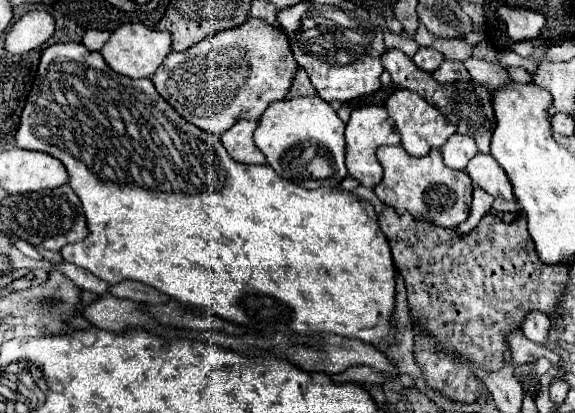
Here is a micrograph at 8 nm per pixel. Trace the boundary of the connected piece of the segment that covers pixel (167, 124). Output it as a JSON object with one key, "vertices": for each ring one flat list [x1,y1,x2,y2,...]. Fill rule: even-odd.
{"vertices":[[76,42,54,44,42,52,38,74,36,74,36,80,32,84,32,92,28,94,28,102,26,102,22,116,20,116,20,128,16,132,16,146,24,148,24,150,48,152,50,156,58,158,66,166,68,176,70,176,68,184,76,192,76,196,80,198,80,202,84,206,90,234,82,242,64,246,60,250,60,254,66,262,76,264,76,266,92,272,96,278,100,278,108,284,118,284,126,278,142,282,146,286,152,286,152,288,168,294,170,298,174,298,182,304,194,304,194,306,202,307,212,314,218,314,224,320,258,330,264,336,270,336,274,332,282,332,288,336,304,338,310,334,332,332,332,334,340,334,346,338,358,338,362,342,395,341,395,330,390,328,390,316,394,310,392,254,390,254,388,240,378,226,378,216,376,216,370,202,358,198,352,192,342,190,340,186,308,190,308,188,302,188,302,186,296,186,292,182,282,180,270,166,248,166,248,164,240,164,240,162,232,160,216,134,210,134,210,132,186,122,180,114,176,114,176,110,172,106,168,106,166,100,156,92,156,88,150,80,132,80,132,78,126,78,126,76,110,70,110,66,104,62,100,52,92,52,84,44,76,44],[248,294,264,294,264,296,274,298,274,304,270,304,270,314,268,316,246,316,246,312,236,310,236,306,240,306,244,310,244,298],[276,300,280,300,284,304,286,316,278,314]]}

